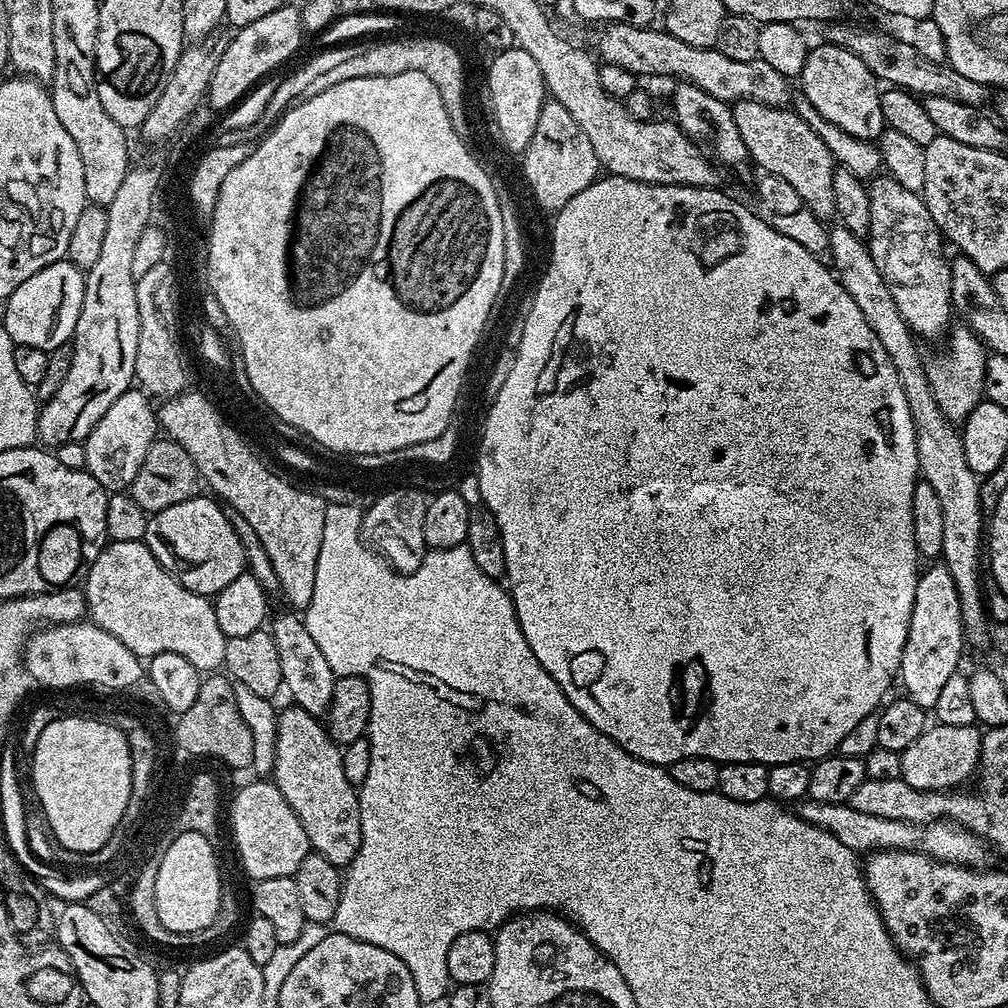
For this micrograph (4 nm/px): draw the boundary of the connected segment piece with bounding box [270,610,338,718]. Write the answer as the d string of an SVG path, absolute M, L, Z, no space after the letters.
M287 611L280 612L277 616L275 613L270 620L274 646L278 646L278 663L282 666L283 691L292 695L291 703L295 707L320 718L327 713L338 678L330 670L330 662L326 662L322 650L318 650L318 642L310 638L310 630L305 626L303 619L295 611Z

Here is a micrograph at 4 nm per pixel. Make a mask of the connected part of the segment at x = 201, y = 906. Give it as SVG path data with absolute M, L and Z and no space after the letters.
M197 832L182 834L174 839L170 848L163 855L162 864L158 871L158 883L156 883L156 900L158 901L158 918L162 918L162 926L175 932L192 932L202 930L210 926L220 908L220 864L216 861L216 852L213 841L203 837Z

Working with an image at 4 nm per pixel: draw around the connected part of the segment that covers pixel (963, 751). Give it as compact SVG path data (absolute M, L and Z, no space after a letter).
M939 722L925 727L924 733L900 753L901 774L914 790L923 792L946 792L959 789L968 779L977 775L980 767L980 742L982 732L975 723L964 726L950 726Z

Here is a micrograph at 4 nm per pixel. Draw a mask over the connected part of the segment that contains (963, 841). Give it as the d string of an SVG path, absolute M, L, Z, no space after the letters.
M807 798L799 801L798 814L806 822L834 834L834 838L838 838L842 846L852 849L857 854L868 854L873 850L903 848L925 852L926 855L935 856L937 860L944 860L947 864L980 866L985 863L983 860L986 848L980 837L973 836L972 833L951 822L926 825L894 822L886 818L874 818L872 814L862 814L862 810L854 810L851 803L830 804Z

